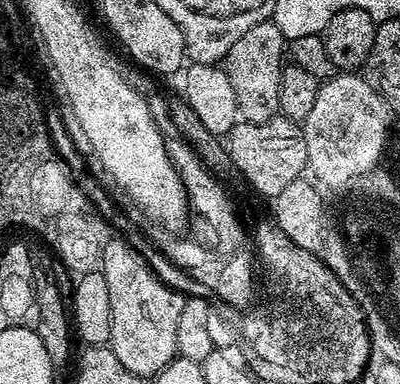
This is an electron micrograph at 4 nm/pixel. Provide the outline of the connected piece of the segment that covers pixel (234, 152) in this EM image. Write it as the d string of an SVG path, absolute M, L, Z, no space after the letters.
M280 116L269 122L238 121L227 136L227 149L234 171L242 174L265 200L279 196L287 184L306 173L309 165L304 129L298 123Z

